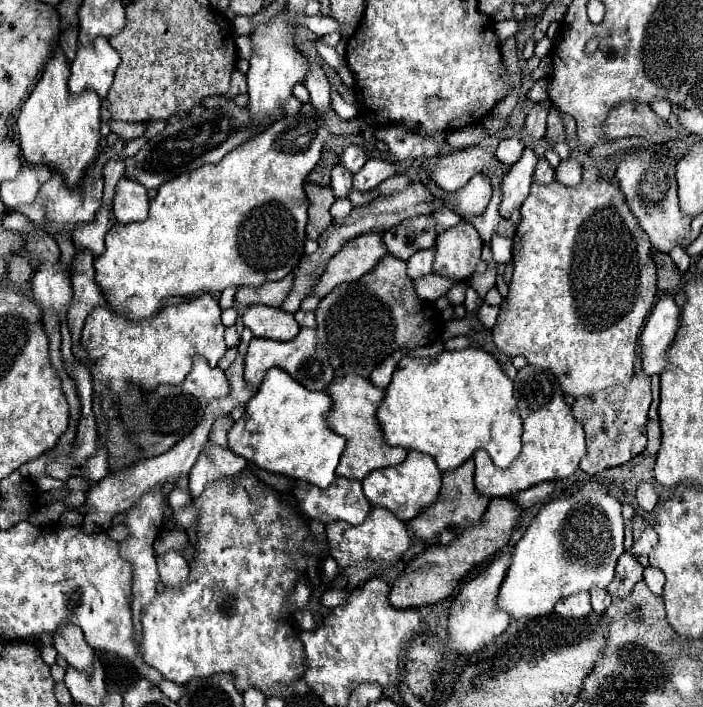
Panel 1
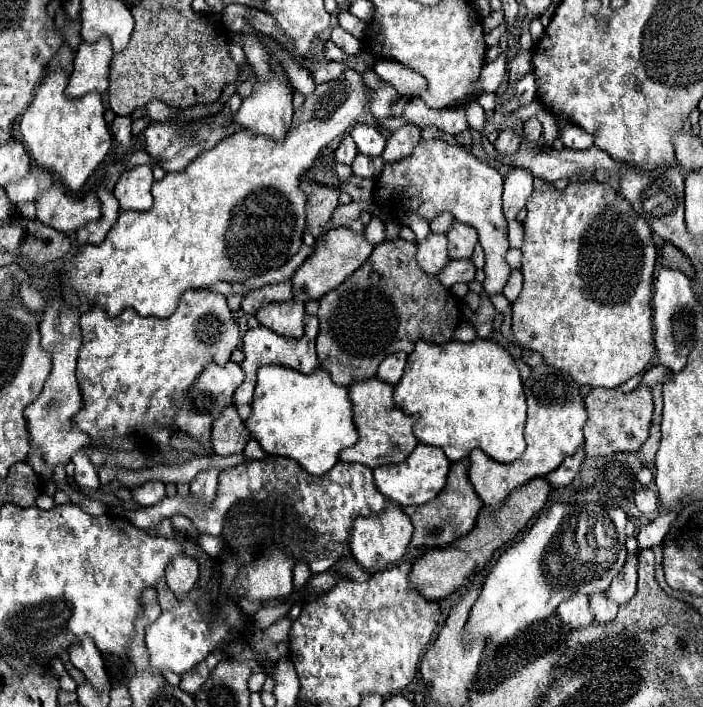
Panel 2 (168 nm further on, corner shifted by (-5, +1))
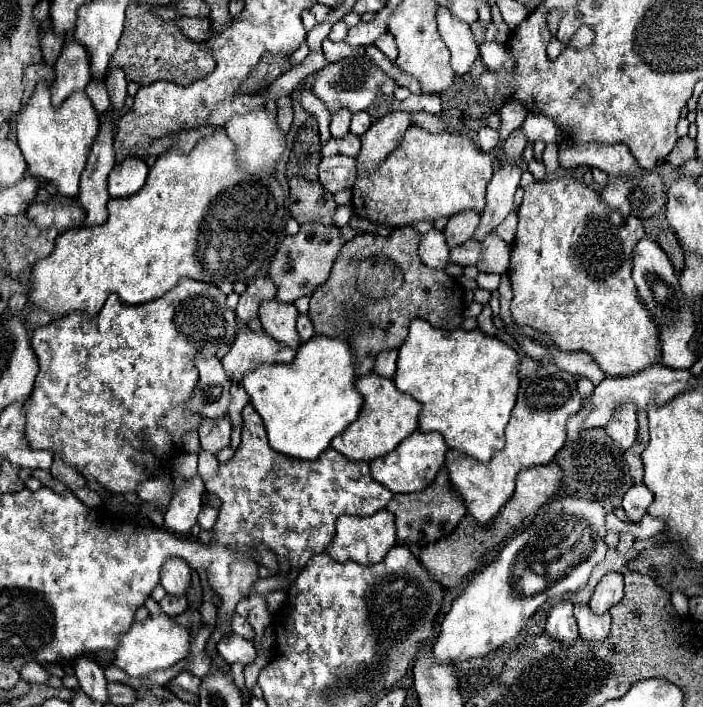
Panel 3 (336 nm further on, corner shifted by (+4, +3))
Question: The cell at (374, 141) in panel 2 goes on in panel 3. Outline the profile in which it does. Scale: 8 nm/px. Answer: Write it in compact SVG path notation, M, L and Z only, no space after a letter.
M358 111L358 113L354 113L354 115L352 115L350 131L352 131L354 135L362 135L362 133L366 133L366 129L368 129L370 125L372 125L370 115L368 115L366 111Z

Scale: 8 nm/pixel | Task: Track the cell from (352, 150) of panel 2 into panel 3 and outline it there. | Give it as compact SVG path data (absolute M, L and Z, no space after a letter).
M338 109L332 115L332 123L330 123L332 137L342 137L342 135L348 133L348 129L350 129L350 117L352 117L352 113L348 109Z

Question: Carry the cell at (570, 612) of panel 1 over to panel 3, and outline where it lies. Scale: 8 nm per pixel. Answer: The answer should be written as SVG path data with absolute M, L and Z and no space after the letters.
M560 601L552 607L548 621L546 621L546 635L554 641L560 641L562 645L570 645L578 637L578 625L574 619L574 603Z

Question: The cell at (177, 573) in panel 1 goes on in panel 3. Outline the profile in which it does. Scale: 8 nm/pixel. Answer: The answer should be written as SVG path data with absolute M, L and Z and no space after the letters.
M170 557L160 571L160 585L170 595L184 595L190 585L190 567L180 557Z

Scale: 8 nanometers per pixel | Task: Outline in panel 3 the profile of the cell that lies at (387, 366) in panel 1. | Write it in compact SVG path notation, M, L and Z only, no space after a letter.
M392 349L392 351L382 351L382 353L376 357L374 373L392 379L394 373L396 373L396 359L398 359L398 351L396 351L396 349Z

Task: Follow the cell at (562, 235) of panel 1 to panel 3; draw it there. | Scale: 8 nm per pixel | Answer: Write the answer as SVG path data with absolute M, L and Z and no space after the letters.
M572 177L534 181L528 185L524 189L518 219L518 233L508 267L508 277L514 291L514 299L510 303L514 321L552 335L560 351L590 353L602 371L612 377L634 375L654 363L660 363L662 349L656 323L630 277L632 249L638 237L642 237L644 227L636 225L636 231L620 231L626 217L616 209L610 209L598 197L598 191Z

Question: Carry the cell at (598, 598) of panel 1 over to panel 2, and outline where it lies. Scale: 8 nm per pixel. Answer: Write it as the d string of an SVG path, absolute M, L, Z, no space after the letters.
M593 593L591 595L591 611L595 613L595 621L599 623L607 623L613 621L617 615L617 603L607 599L605 593Z

